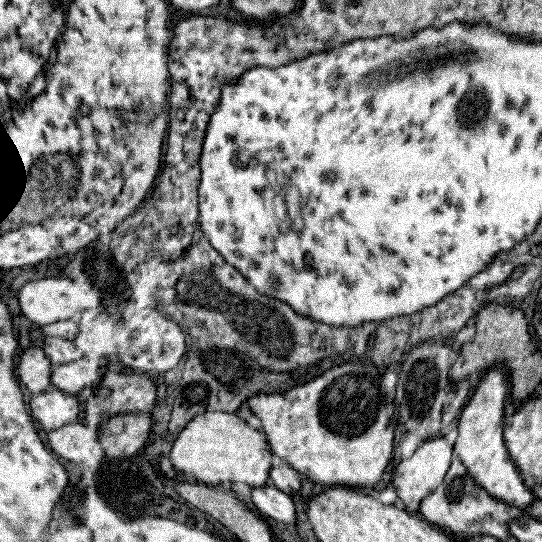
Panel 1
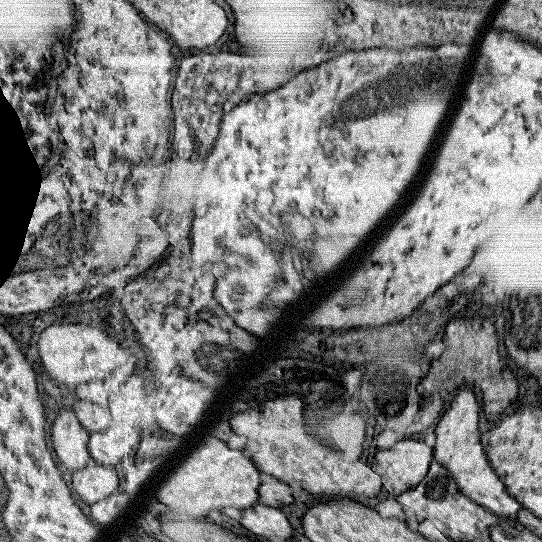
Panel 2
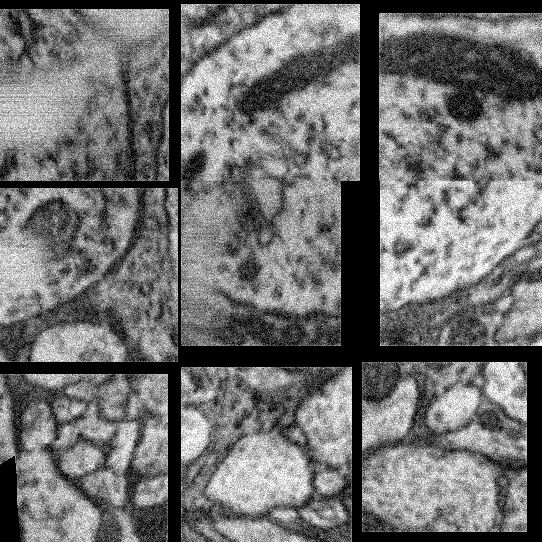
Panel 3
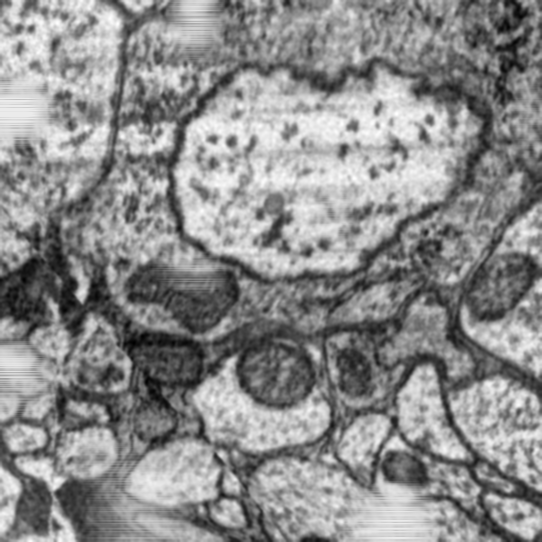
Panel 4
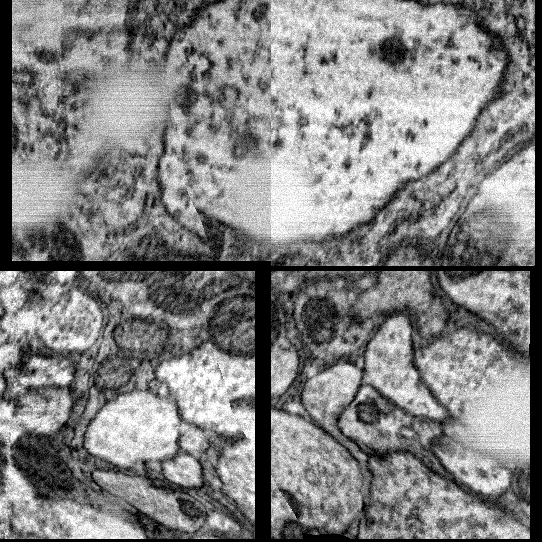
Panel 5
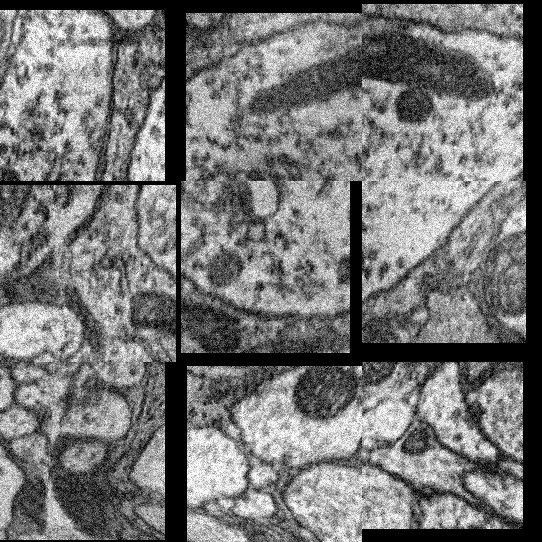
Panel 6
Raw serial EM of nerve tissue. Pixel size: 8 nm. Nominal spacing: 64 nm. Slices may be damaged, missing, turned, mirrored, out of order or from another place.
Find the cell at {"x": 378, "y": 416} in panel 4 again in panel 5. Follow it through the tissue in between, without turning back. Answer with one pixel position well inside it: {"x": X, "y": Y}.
{"x": 326, "y": 396}

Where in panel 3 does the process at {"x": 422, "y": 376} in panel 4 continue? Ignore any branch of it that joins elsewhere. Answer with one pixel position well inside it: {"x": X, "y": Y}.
{"x": 507, "y": 385}

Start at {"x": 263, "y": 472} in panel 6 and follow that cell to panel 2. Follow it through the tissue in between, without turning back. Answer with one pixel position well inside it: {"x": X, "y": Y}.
{"x": 277, "y": 493}

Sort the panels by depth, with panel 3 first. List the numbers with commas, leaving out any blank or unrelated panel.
3, 6, 2, 1, 5, 4

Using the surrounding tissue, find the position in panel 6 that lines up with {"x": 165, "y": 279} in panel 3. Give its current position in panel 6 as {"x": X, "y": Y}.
{"x": 124, "y": 255}

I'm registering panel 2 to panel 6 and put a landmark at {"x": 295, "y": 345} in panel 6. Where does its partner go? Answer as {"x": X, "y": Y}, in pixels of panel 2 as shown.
{"x": 295, "y": 360}

